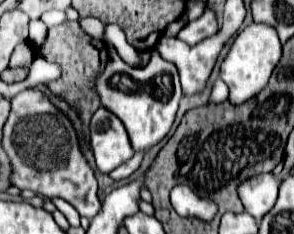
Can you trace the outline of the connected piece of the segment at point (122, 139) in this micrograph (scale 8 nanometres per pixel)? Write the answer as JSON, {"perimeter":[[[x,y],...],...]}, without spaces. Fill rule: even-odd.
{"perimeter":[[[100,107],[92,115],[90,141],[92,141],[96,167],[102,173],[110,173],[112,169],[116,169],[134,155],[124,125],[116,115],[112,115],[104,107]]]}

